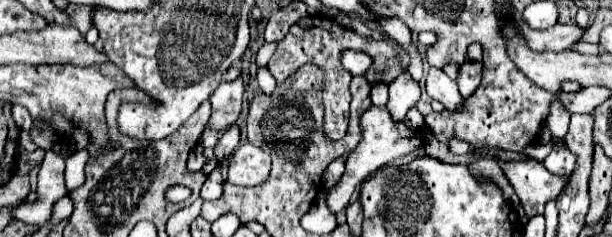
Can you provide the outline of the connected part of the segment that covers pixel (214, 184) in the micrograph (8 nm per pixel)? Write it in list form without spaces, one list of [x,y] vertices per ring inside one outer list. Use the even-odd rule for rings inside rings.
[[[214,168],[214,170],[208,174],[208,178],[206,178],[204,186],[202,186],[200,196],[202,196],[204,200],[216,200],[216,198],[220,198],[220,194],[222,194],[222,184],[224,184],[222,174],[220,174],[218,168]]]

